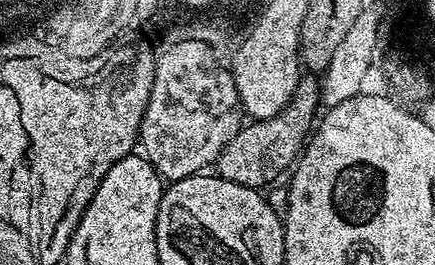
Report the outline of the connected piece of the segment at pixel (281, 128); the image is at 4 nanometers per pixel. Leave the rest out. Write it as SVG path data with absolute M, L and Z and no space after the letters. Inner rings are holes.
M299 79L298 89L286 104L283 112L267 120L255 120L239 128L237 134L230 139L228 146L224 146L224 150L217 158L217 175L222 176L228 182L236 182L240 186L259 190L273 185L277 181L274 179L286 167L289 169L302 155L304 145L308 140L308 133L312 128L312 121L315 119L314 107L319 107L319 104L319 81ZM310 119L312 119L311 124Z

